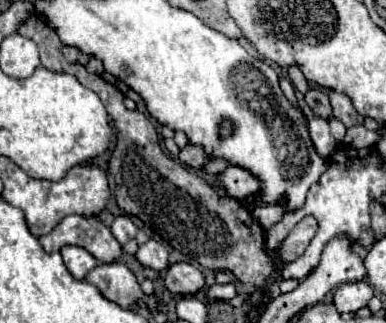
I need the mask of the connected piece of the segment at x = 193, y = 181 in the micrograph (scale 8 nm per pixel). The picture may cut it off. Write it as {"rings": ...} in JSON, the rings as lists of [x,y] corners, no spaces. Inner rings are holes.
{"rings":[[[29,17],[21,25],[19,33],[37,43],[41,53],[41,65],[45,69],[73,75],[75,79],[79,79],[81,85],[97,93],[97,97],[107,107],[107,113],[111,115],[117,129],[117,147],[109,159],[109,173],[115,179],[115,201],[121,211],[139,217],[165,243],[169,243],[175,251],[183,253],[191,261],[197,261],[199,265],[211,271],[231,271],[235,279],[249,287],[261,285],[277,269],[279,263],[291,263],[303,255],[303,251],[315,237],[315,219],[305,217],[303,221],[299,221],[279,245],[279,251],[267,253],[265,231],[251,217],[249,209],[245,209],[241,201],[233,197],[219,195],[217,189],[213,189],[193,169],[187,171],[183,165],[179,167],[175,159],[165,155],[159,143],[159,135],[149,123],[149,119],[139,111],[125,109],[123,93],[115,85],[107,83],[99,75],[87,73],[87,69],[79,63],[69,65],[63,59],[59,37],[41,17]]]}

